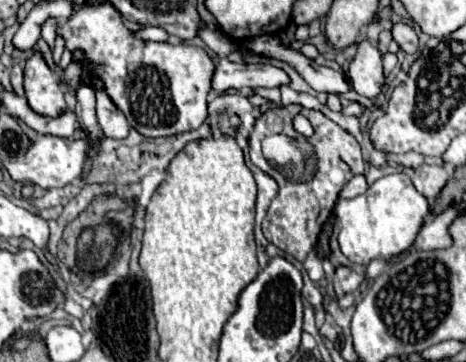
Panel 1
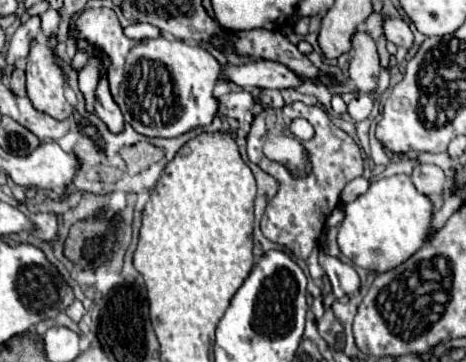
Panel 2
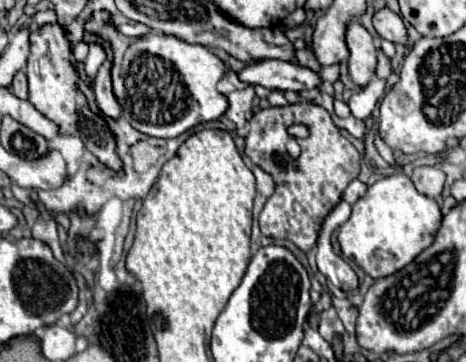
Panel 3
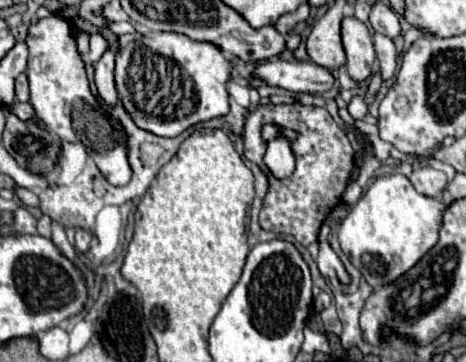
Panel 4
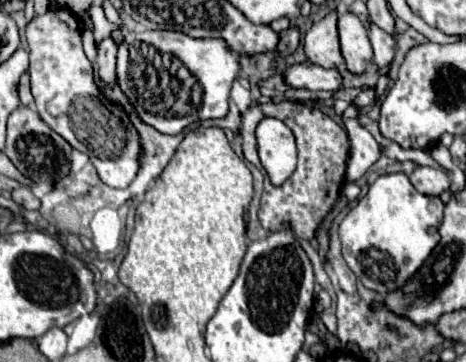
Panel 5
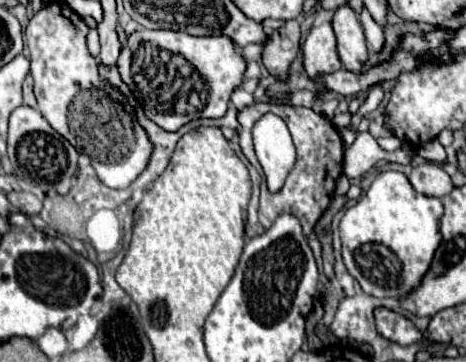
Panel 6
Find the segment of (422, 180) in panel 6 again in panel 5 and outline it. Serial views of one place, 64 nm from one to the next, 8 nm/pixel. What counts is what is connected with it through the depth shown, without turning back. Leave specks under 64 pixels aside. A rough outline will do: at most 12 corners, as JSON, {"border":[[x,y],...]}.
{"border":[[418,166],[410,182],[426,196],[450,190],[444,168]]}

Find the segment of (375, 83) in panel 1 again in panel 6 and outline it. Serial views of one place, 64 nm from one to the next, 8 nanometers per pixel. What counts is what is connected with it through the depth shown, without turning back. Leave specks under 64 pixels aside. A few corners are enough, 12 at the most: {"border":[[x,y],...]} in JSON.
{"border":[[348,4],[334,10],[332,30],[346,70],[368,60],[358,16]]}

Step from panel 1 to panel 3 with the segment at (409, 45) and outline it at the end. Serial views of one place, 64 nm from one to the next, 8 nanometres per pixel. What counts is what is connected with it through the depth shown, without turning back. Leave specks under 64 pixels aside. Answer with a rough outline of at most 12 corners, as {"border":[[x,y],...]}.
{"border":[[390,8],[376,10],[378,36],[406,44],[404,22]]}

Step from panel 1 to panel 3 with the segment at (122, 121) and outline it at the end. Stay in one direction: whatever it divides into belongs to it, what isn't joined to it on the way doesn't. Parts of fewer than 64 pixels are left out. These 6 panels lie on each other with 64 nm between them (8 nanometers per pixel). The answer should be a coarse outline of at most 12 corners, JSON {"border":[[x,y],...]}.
{"border":[[104,60],[94,94],[106,116],[120,116],[120,104],[112,92],[112,62]]}

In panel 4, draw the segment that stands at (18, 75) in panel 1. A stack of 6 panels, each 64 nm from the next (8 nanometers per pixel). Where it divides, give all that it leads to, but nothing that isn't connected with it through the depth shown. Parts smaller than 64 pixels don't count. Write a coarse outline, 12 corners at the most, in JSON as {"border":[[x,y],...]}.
{"border":[[26,74],[16,78],[16,98],[30,102],[28,78]]}

